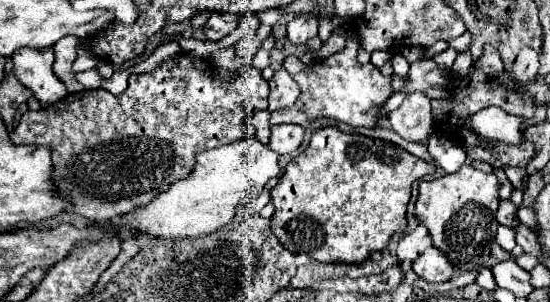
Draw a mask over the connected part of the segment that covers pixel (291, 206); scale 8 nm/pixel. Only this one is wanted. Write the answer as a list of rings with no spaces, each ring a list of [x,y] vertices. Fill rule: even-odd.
[[[337,127],[317,129],[307,149],[287,163],[279,183],[271,189],[271,201],[275,205],[271,231],[291,253],[307,253],[321,263],[361,263],[373,251],[383,251],[391,235],[405,231],[411,185],[431,173],[435,173],[435,165],[389,141],[341,133]]]

